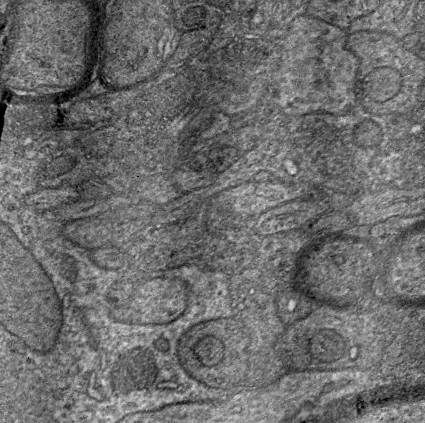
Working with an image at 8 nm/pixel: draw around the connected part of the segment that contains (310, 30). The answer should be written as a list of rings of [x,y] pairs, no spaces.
[[[308,15],[297,17],[281,44],[281,60],[270,75],[276,85],[276,106],[290,116],[313,113],[344,115],[357,105],[359,59],[347,49],[348,33]]]

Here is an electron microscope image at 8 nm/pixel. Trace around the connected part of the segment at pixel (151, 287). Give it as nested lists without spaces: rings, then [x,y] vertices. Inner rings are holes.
[[[157,278],[143,282],[135,290],[129,306],[132,308],[132,322],[139,324],[168,324],[183,314],[187,307],[189,288],[187,284],[178,278]]]

